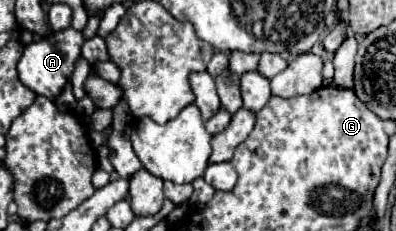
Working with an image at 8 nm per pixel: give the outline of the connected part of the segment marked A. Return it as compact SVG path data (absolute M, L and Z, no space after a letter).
M65 28L59 32L51 32L51 40L37 40L29 46L25 46L25 52L17 64L19 70L19 80L31 88L35 94L47 96L51 100L59 98L63 92L63 84L67 84L71 80L73 68L77 64L77 60L81 58L81 46L85 44L85 36L83 32L75 30L75 28Z

